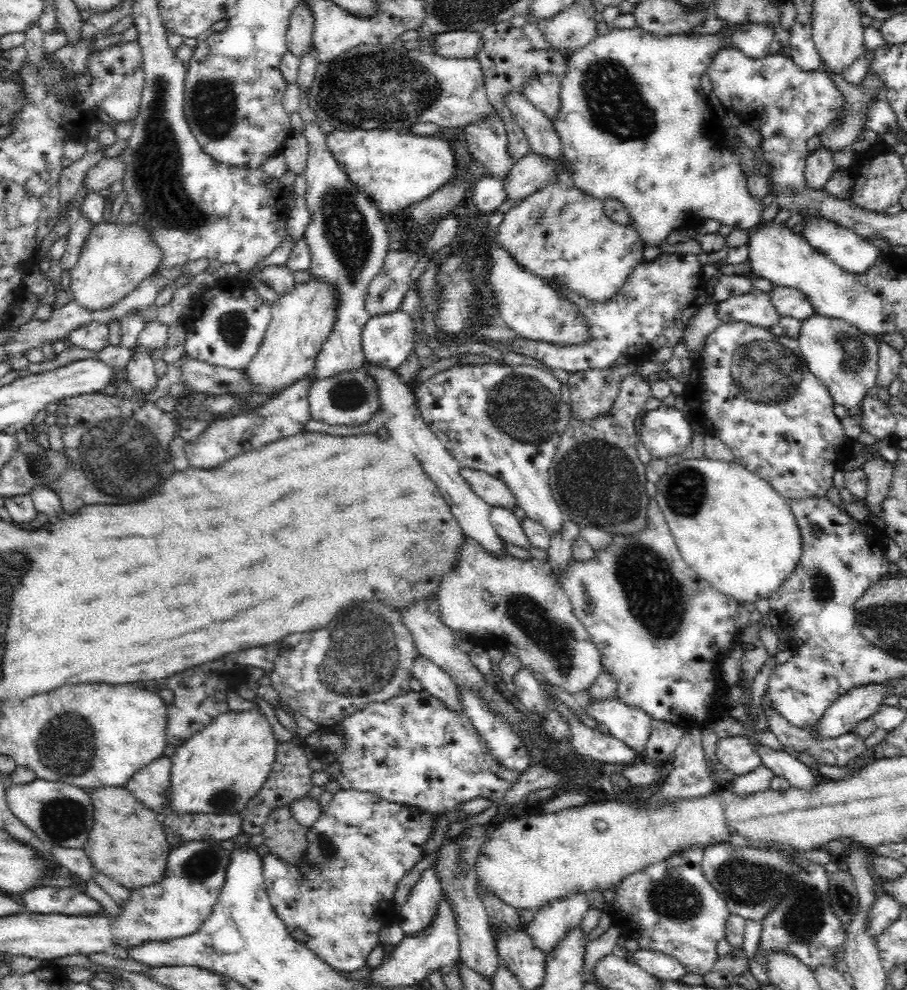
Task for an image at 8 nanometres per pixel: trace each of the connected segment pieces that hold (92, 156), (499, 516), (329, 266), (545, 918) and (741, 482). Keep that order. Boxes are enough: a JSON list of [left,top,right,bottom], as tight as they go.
[[58,146,106,205],[488,506,529,548],[297,52,389,379],[525,893,588,955],[655,458,801,603]]

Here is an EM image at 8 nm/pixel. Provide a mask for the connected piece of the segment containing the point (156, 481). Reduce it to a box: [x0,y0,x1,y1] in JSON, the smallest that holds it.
[50,397,176,514]

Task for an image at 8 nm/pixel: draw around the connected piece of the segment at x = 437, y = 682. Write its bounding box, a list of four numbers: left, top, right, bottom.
[412,653,462,713]

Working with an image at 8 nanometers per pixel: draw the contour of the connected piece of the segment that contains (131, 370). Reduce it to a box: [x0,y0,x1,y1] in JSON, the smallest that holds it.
[124,344,157,394]

